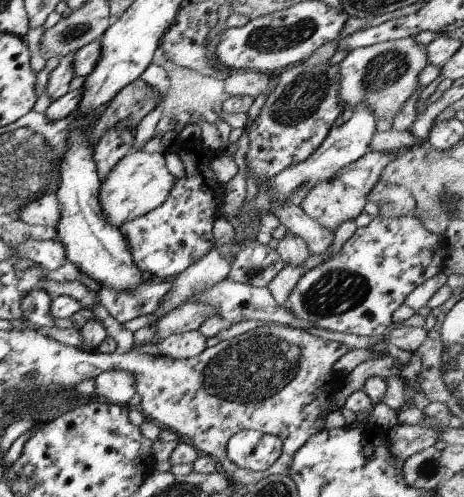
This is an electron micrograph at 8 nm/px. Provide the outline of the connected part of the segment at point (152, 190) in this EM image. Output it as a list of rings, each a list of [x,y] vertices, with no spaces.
[[[140,150],[123,156],[111,168],[111,172],[105,176],[105,180],[100,182],[99,196],[97,196],[101,212],[103,212],[105,222],[109,226],[120,227],[128,220],[143,216],[143,214],[157,208],[159,204],[163,204],[163,200],[167,198],[176,179],[167,171],[164,159],[164,153],[153,152],[153,154],[149,154],[145,150]]]

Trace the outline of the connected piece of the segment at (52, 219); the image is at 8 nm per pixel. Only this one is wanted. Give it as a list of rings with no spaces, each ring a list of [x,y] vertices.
[[[42,194],[39,198],[27,202],[23,208],[19,208],[15,217],[20,222],[41,227],[55,227],[59,220],[59,202],[54,194]]]

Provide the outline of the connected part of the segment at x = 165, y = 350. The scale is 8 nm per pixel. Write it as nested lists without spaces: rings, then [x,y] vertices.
[[[186,331],[180,334],[171,334],[161,342],[157,342],[159,356],[171,359],[189,359],[198,356],[208,346],[205,336],[198,331]]]

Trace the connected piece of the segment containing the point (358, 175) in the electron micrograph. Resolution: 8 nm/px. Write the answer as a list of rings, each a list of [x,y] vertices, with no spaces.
[[[369,151],[365,153],[361,158],[338,169],[332,175],[333,178],[329,178],[327,182],[315,184],[313,189],[307,192],[307,196],[303,198],[299,207],[307,216],[311,216],[319,226],[323,226],[325,230],[335,231],[341,222],[354,220],[359,216],[367,202],[368,192],[379,182],[377,179],[381,170],[395,157],[395,154],[387,154],[387,152]]]

